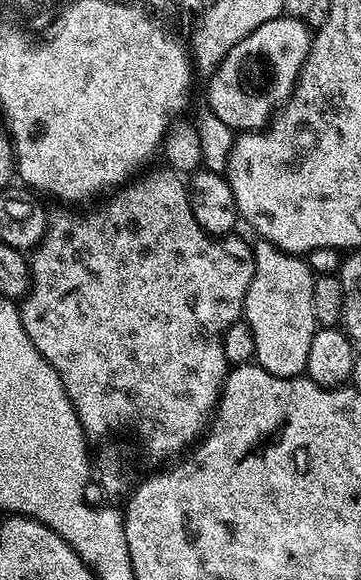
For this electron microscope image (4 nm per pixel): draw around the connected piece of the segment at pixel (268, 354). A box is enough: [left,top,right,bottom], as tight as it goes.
[242,240,318,377]

